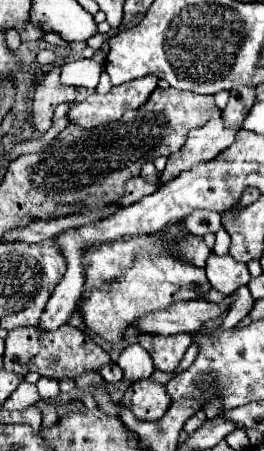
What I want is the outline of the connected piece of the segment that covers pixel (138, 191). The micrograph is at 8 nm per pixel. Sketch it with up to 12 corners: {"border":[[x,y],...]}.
{"border":[[141,177],[129,179],[119,205],[137,203],[157,191]]}

